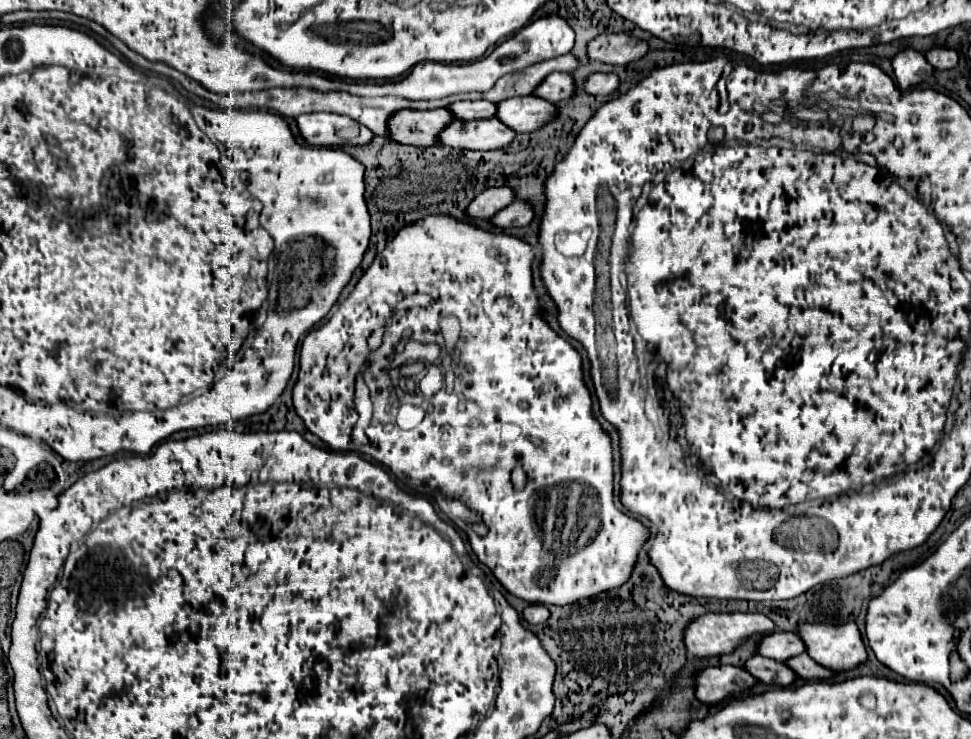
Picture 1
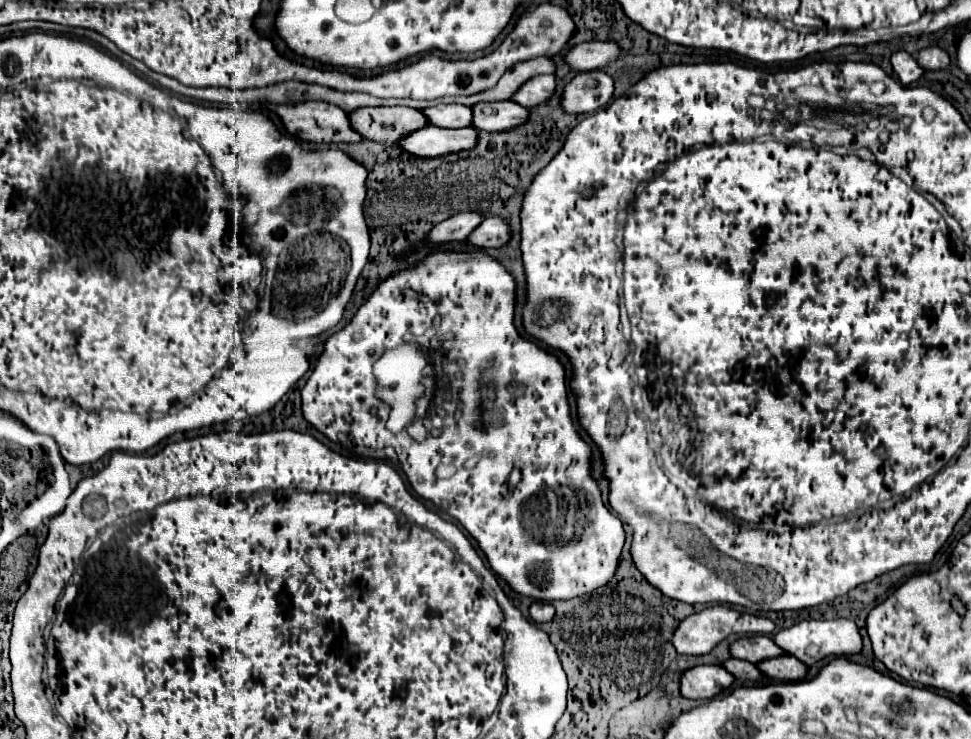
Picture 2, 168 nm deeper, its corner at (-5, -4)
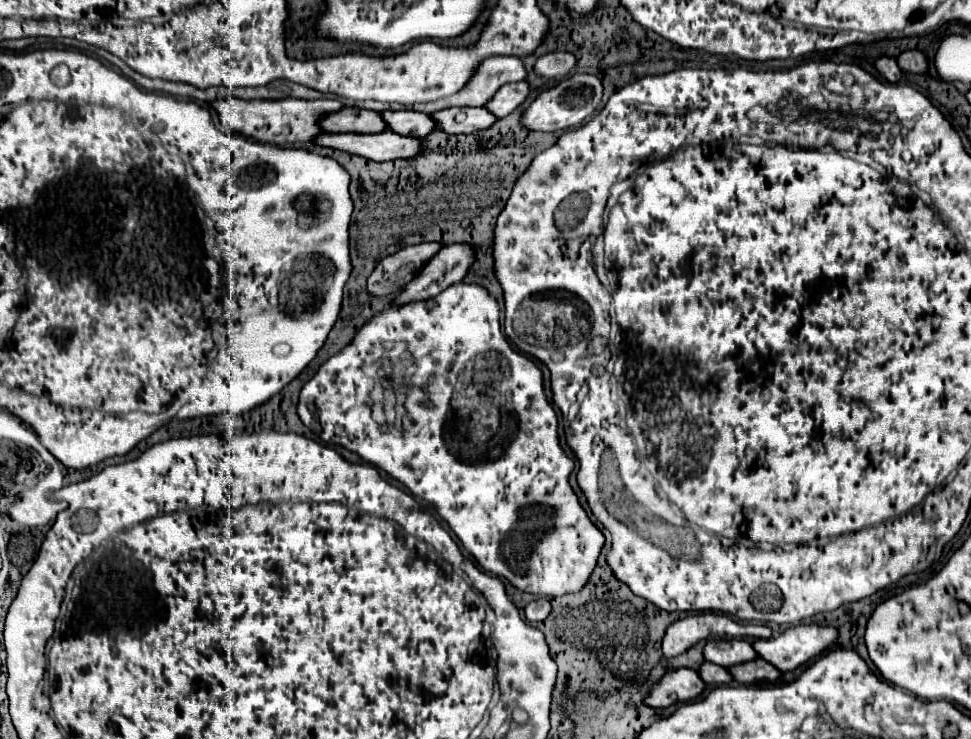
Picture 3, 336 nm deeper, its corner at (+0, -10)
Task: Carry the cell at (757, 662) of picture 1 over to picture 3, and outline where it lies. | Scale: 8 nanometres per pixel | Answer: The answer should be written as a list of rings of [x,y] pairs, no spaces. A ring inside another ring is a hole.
[[[704,662],[698,672],[700,672],[700,678],[704,678],[704,682],[710,686],[724,686],[724,684],[734,682],[734,678],[730,678],[730,670],[710,664],[710,662]]]

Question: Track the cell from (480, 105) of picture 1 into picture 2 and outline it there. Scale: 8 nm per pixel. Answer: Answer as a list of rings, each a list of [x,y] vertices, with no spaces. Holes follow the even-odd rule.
[[[437,104],[421,110],[429,124],[439,128],[465,128],[471,126],[471,108],[461,104]]]

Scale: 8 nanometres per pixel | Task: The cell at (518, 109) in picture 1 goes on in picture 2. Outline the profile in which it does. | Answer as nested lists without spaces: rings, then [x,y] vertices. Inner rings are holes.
[[[479,102],[471,106],[473,110],[473,126],[479,130],[511,130],[511,126],[519,126],[523,118],[527,118],[527,110],[517,106],[515,102]]]

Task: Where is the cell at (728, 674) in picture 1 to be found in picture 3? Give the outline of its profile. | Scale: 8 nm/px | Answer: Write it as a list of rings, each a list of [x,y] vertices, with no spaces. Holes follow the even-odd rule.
[[[678,668],[662,676],[662,680],[652,688],[646,704],[652,708],[668,708],[674,704],[684,704],[698,698],[706,690],[704,680],[696,670]]]

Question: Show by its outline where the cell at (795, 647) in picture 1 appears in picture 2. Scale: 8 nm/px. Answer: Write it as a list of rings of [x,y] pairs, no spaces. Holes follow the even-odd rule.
[[[747,636],[747,638],[739,638],[729,646],[729,652],[733,658],[741,658],[747,662],[761,662],[765,658],[775,658],[781,656],[783,650],[779,650],[779,646],[775,646],[775,642],[769,636]]]

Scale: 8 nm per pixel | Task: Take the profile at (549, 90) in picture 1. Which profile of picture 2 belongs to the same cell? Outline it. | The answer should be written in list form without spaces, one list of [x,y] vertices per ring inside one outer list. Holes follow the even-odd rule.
[[[543,74],[543,76],[535,76],[529,82],[525,82],[511,96],[511,102],[517,102],[523,108],[531,108],[531,106],[537,106],[537,104],[549,100],[549,96],[553,92],[555,92],[555,76],[553,74]]]

